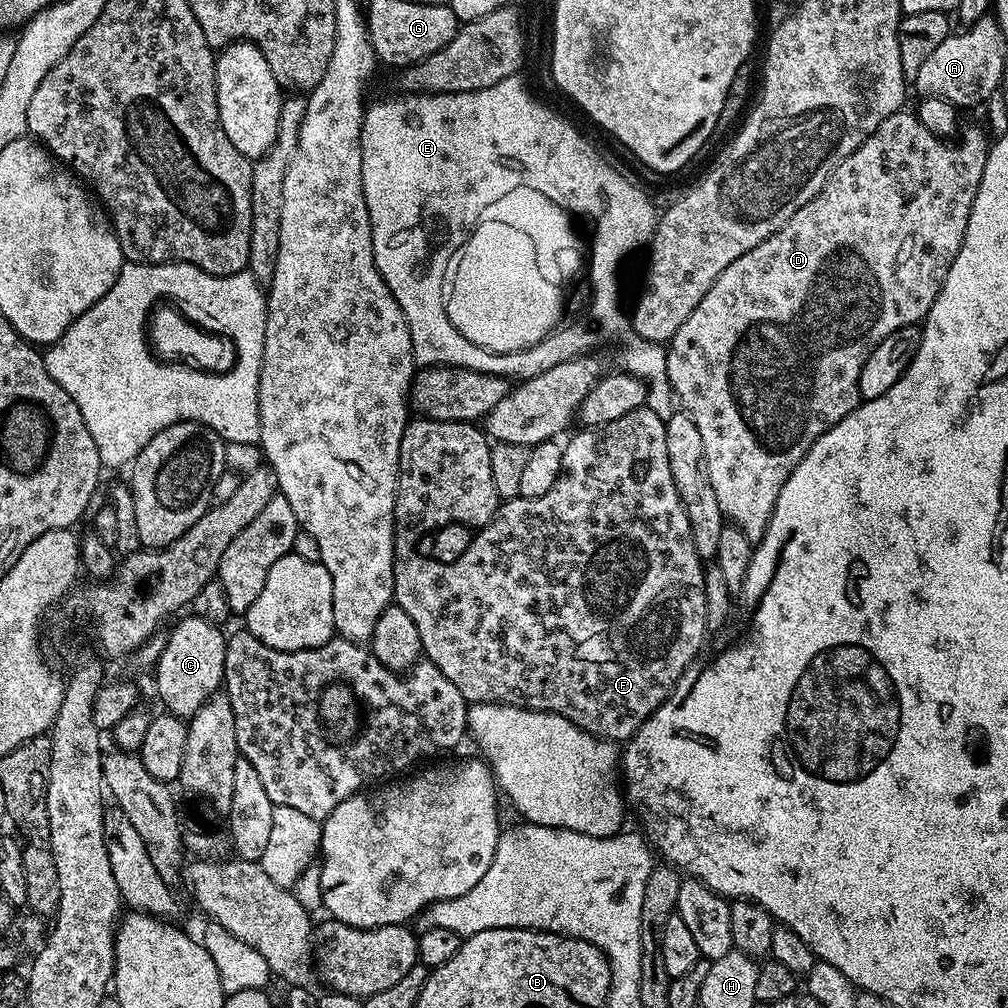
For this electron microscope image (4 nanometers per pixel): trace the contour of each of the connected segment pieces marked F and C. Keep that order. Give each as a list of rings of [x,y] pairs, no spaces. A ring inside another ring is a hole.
[[[641,406],[630,410],[626,414],[622,414],[622,418],[618,418],[614,422],[609,424],[601,424],[598,428],[591,430],[583,430],[576,437],[573,438],[569,444],[563,445],[564,453],[562,454],[562,470],[560,471],[560,477],[554,482],[554,486],[550,486],[550,490],[546,490],[546,494],[542,494],[538,498],[533,500],[527,500],[526,497],[519,495],[514,497],[512,500],[505,500],[497,507],[496,516],[488,525],[482,529],[479,529],[473,535],[470,546],[466,546],[466,554],[462,554],[462,558],[458,558],[454,562],[449,564],[443,564],[437,560],[432,559],[431,555],[425,554],[423,551],[418,551],[416,555],[412,556],[412,552],[417,548],[417,545],[413,545],[411,548],[404,548],[404,544],[400,544],[400,564],[392,564],[392,588],[400,588],[400,599],[394,602],[394,604],[400,607],[410,616],[412,622],[418,630],[418,636],[421,638],[420,648],[422,649],[423,655],[431,662],[434,667],[438,670],[442,670],[442,674],[446,674],[446,678],[450,678],[450,682],[454,682],[454,686],[460,691],[461,696],[464,697],[465,701],[468,702],[503,702],[506,704],[515,704],[517,706],[527,706],[529,708],[535,708],[542,712],[557,712],[559,716],[564,716],[568,720],[578,725],[583,732],[590,732],[594,736],[601,737],[605,740],[613,742],[624,742],[629,738],[636,735],[637,730],[643,726],[645,720],[652,715],[653,712],[660,709],[661,704],[668,699],[672,694],[673,688],[676,683],[681,680],[685,675],[684,671],[692,664],[692,659],[700,652],[700,647],[704,644],[704,636],[706,636],[706,594],[704,593],[704,571],[702,567],[702,561],[699,555],[697,555],[692,545],[692,532],[688,529],[688,515],[684,513],[684,505],[680,503],[680,495],[676,493],[676,487],[674,486],[674,480],[670,474],[670,460],[666,454],[666,422],[662,418],[658,418],[658,414],[654,414],[654,410],[650,410],[646,406]],[[476,552],[482,552],[482,554],[494,554],[498,552],[500,556],[482,556],[482,566],[480,570],[476,570]],[[504,554],[510,554],[510,560],[506,562],[504,560]],[[492,560],[498,560],[498,572],[488,572],[488,566]],[[518,560],[524,560],[524,564],[528,562],[528,570],[530,570],[530,584],[512,584],[512,588],[502,588],[502,582],[506,582],[508,578],[518,578],[520,582],[520,574],[512,574],[510,570],[512,568],[520,568],[524,564],[514,564]],[[468,608],[484,608],[480,612],[480,616],[475,616],[474,613],[468,612]]]
[[[188,614],[188,617],[185,620],[180,620],[176,624],[176,629],[173,630],[169,636],[166,636],[164,640],[164,649],[162,650],[162,654],[159,658],[156,659],[154,665],[154,671],[156,671],[156,692],[160,695],[160,700],[165,704],[167,711],[171,713],[171,715],[179,716],[181,718],[191,718],[194,713],[206,703],[207,700],[211,698],[211,696],[217,695],[221,691],[223,682],[224,682],[224,659],[226,658],[226,650],[224,649],[226,643],[225,633],[220,633],[221,629],[217,627],[215,624],[211,624],[208,621],[204,621],[202,617],[195,616],[193,614]]]

